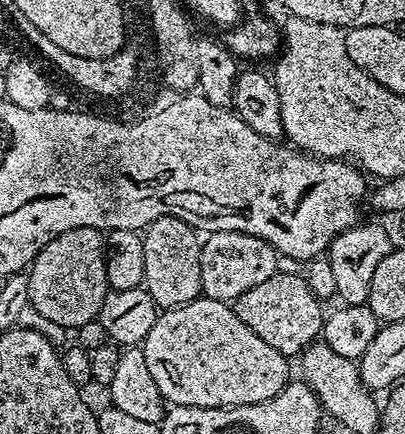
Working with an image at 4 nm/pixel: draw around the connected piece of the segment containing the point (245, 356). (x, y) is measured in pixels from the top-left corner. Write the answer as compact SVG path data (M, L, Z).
M199 297L179 307L165 308L159 314L156 325L148 329L148 337L140 346L144 361L148 361L148 373L152 373L152 381L156 381L156 389L160 389L167 404L176 407L256 405L260 401L268 401L268 397L276 397L291 378L286 368L287 356L260 341L260 337L256 337L256 333L252 333L240 317L236 317L230 303L215 299Z

